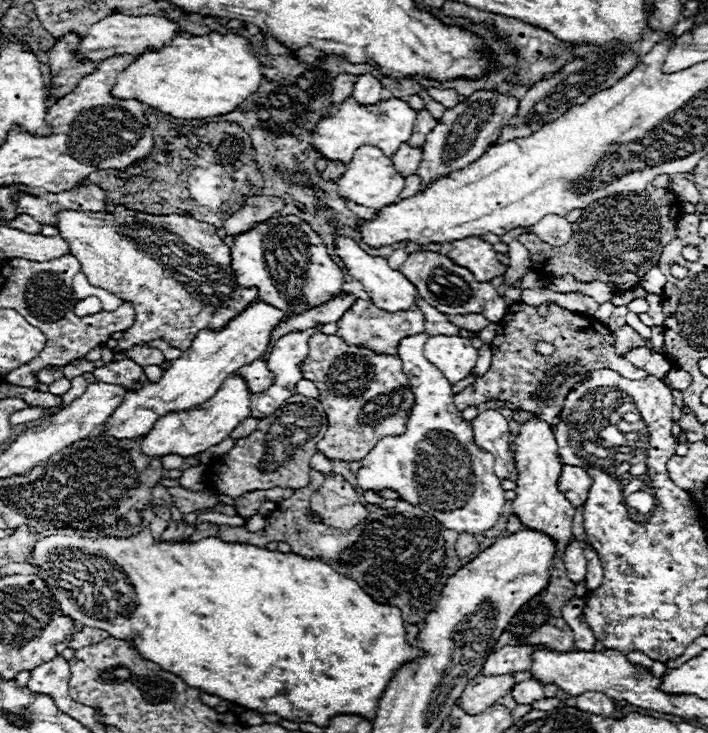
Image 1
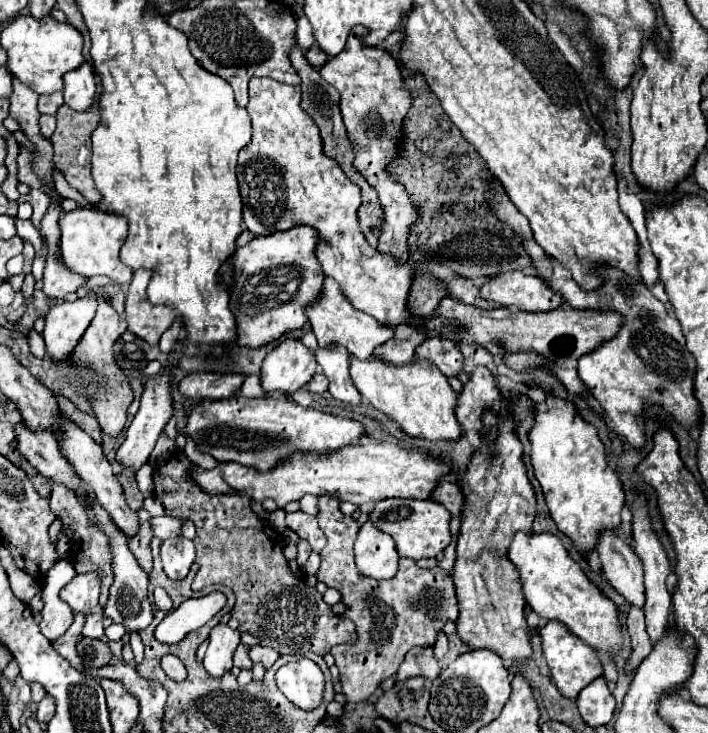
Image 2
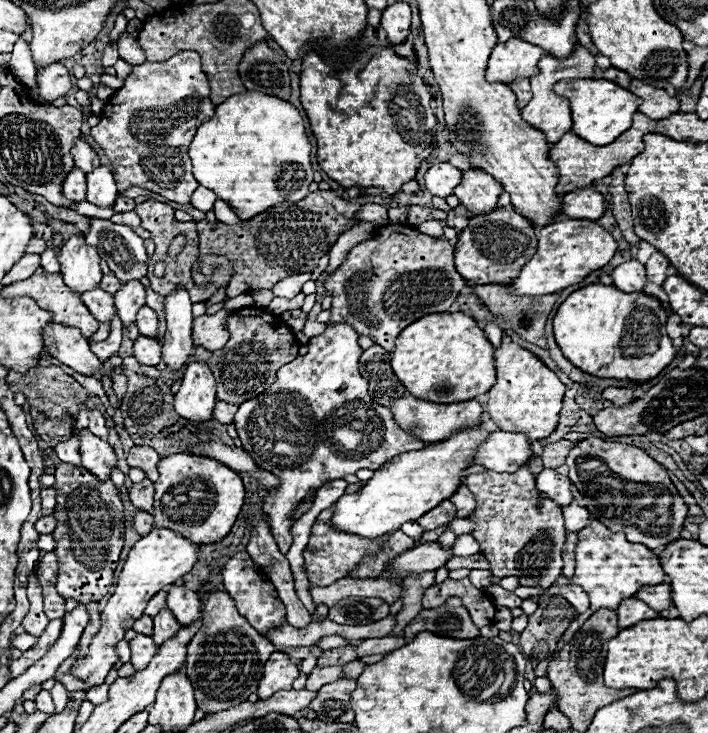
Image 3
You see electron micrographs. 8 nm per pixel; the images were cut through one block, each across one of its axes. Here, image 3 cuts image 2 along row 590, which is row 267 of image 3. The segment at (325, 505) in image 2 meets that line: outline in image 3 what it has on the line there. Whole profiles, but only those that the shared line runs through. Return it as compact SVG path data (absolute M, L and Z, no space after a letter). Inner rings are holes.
M386 226L378 236L364 240L354 246L346 262L326 278L326 290L332 290L332 314L326 326L330 324L350 324L360 336L368 336L374 344L382 346L386 352L394 350L394 340L398 334L418 318L434 312L448 312L450 304L458 298L460 290L466 286L466 280L454 268L454 246L448 240L438 240L418 232L412 226Z

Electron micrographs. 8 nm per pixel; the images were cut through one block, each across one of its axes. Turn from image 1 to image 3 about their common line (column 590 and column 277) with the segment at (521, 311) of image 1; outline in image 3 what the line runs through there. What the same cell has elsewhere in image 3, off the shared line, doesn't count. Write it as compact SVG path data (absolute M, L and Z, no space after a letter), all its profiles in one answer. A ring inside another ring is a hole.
M240 308L232 312L228 318L230 340L222 350L204 352L194 350L194 358L198 362L206 362L216 378L218 400L230 404L242 404L266 390L270 382L274 382L274 374L286 362L292 362L298 356L298 340L290 326L284 324L282 318L268 314L264 308Z

